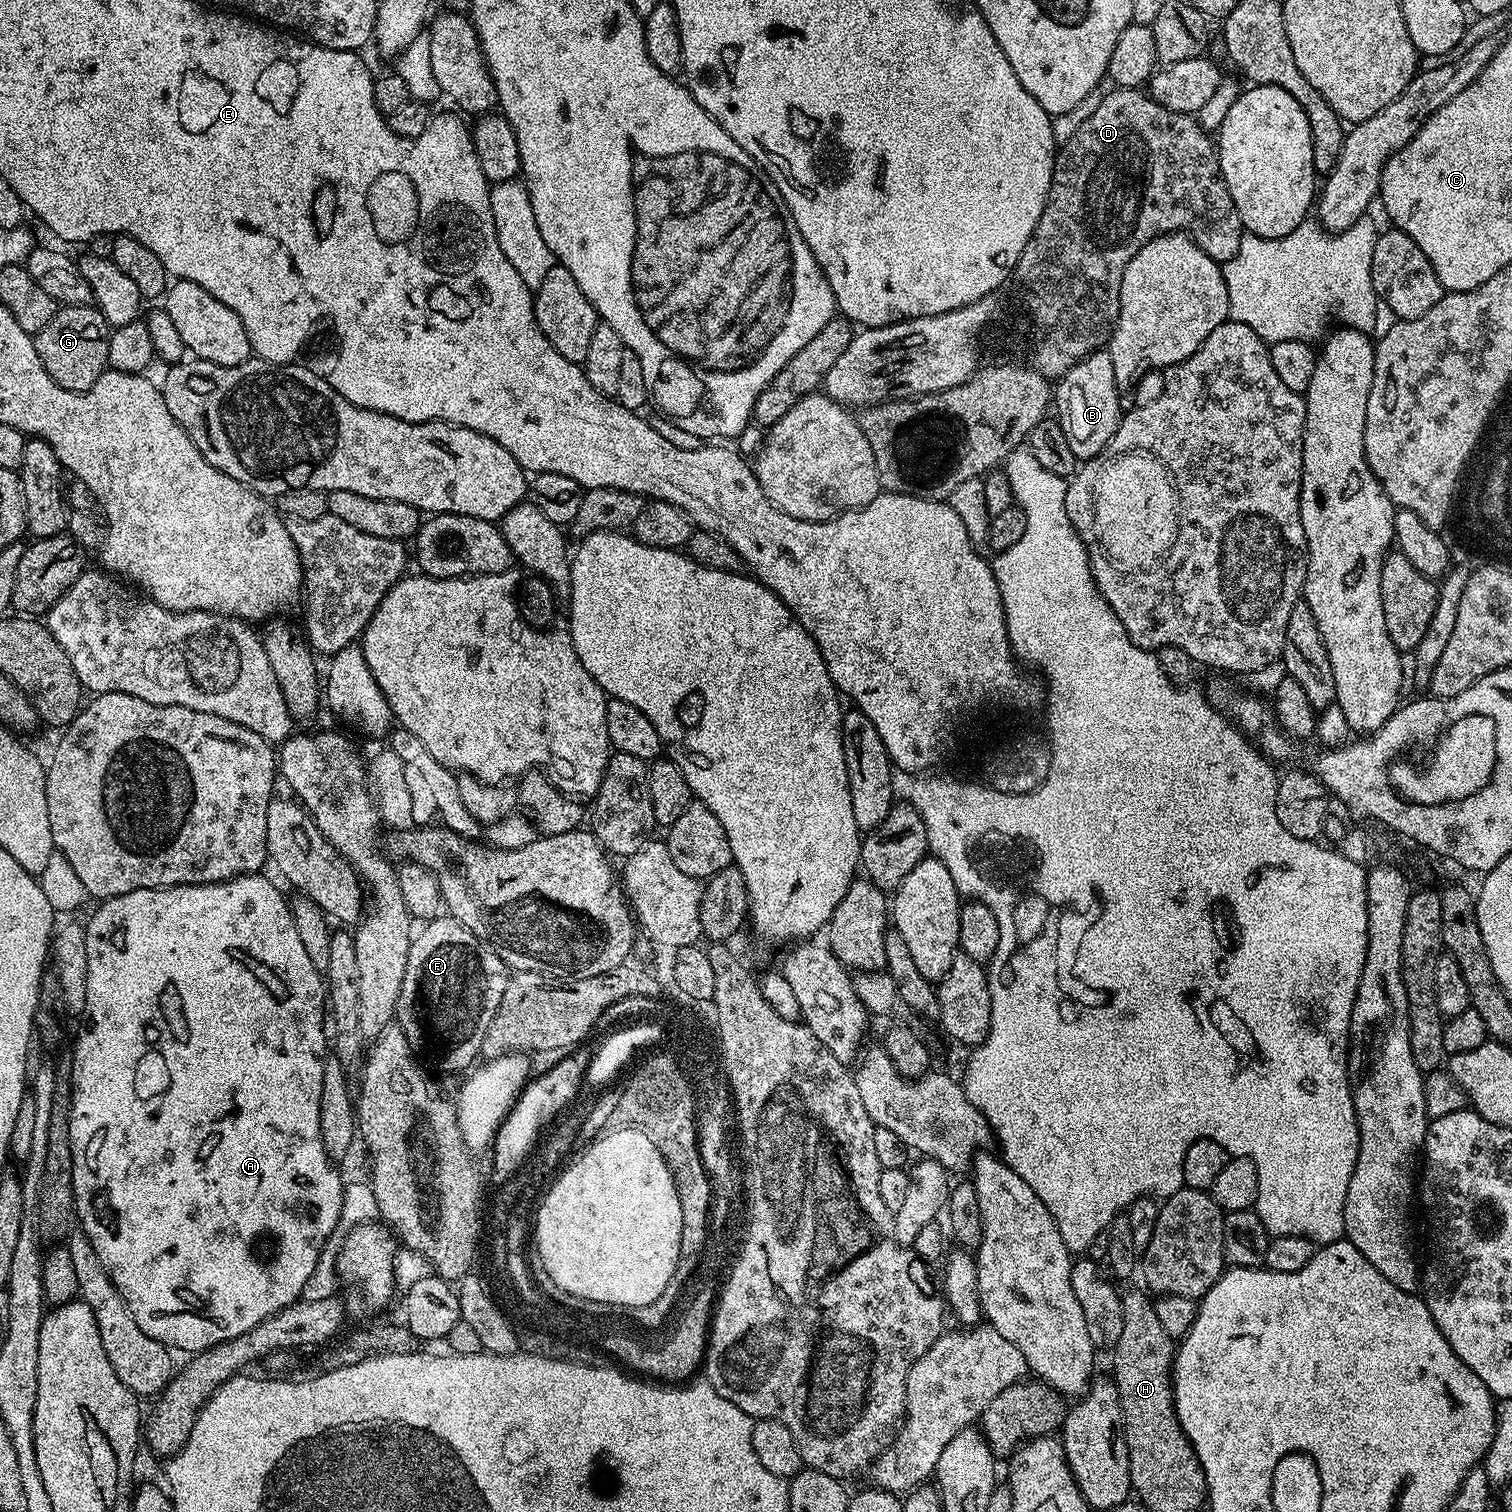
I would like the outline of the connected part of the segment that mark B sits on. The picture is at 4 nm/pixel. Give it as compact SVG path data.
M1108 350L1091 352L1071 368L1054 388L1054 412L1074 450L1077 461L1087 462L1094 459L1110 442L1118 430L1122 407L1120 408L1120 388L1116 385L1118 373L1114 370L1112 353Z

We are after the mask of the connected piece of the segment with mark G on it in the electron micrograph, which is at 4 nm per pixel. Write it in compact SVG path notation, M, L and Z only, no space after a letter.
M64 306L56 311L54 318L43 330L35 333L36 349L38 358L42 358L42 366L62 386L71 392L85 392L98 382L98 378L108 368L108 337L110 335L110 325L104 320L100 309L95 306Z

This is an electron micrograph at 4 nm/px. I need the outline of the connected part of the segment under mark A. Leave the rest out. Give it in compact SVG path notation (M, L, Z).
M264 874L235 876L233 880L224 880L220 884L183 884L173 888L139 888L121 896L112 896L99 905L100 909L86 920L86 1006L82 1016L84 1029L76 1036L76 1045L70 1048L73 1058L72 1072L72 1117L70 1118L70 1142L73 1152L72 1189L76 1195L75 1215L79 1227L94 1246L94 1254L102 1258L102 1266L110 1274L118 1294L126 1302L130 1314L134 1314L134 1322L150 1334L158 1343L175 1350L177 1353L195 1354L213 1348L215 1344L226 1342L230 1338L238 1338L238 1334L246 1334L246 1330L254 1330L258 1322L267 1316L274 1315L278 1310L288 1308L301 1299L303 1286L310 1274L315 1272L319 1258L325 1251L324 1243L331 1232L337 1231L339 1215L342 1214L343 1192L345 1181L340 1181L336 1173L337 1166L329 1159L324 1149L322 1130L319 1129L319 1102L322 1093L322 1074L324 1073L324 1024L326 1028L326 984L322 979L321 969L306 954L306 946L302 946L302 938L298 938L298 926L294 926L292 909L289 901L264 877Z

